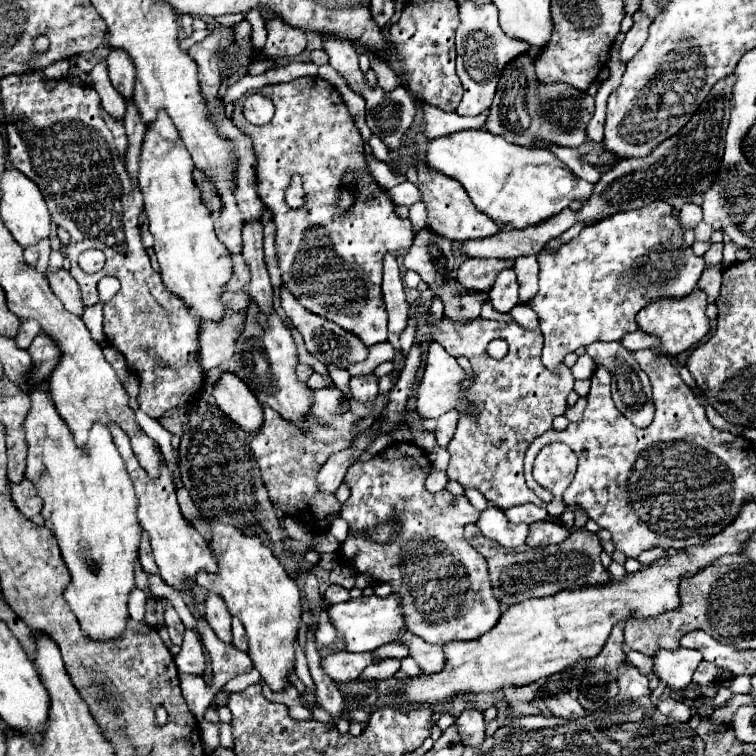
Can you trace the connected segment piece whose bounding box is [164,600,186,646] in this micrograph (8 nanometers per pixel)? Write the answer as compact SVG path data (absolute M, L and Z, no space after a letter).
M164 600L164 604L166 604L166 610L164 610L164 620L166 620L166 624L168 624L168 632L170 632L170 638L172 638L172 642L176 644L176 646L180 646L182 644L182 638L184 638L184 624L182 624L182 620L180 620L180 616L176 614L176 610L172 608L172 604L170 604L170 600Z

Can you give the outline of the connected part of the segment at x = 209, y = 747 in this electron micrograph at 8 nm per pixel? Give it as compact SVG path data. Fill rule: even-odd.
M202 720L200 722L200 732L202 732L204 750L206 752L214 752L220 746L220 728L218 728L218 724L212 724L212 722Z

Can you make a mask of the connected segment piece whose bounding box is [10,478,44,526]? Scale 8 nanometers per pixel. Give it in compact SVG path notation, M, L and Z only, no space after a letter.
M22 480L20 484L10 484L10 492L14 496L14 502L18 506L18 510L32 520L36 526L44 526L44 518L40 514L42 510L42 502L38 500L38 492L34 490L34 484L30 480Z

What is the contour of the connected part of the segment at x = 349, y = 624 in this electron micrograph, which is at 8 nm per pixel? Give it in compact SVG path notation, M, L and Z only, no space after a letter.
M390 594L386 598L378 598L378 596L354 598L350 602L330 606L328 612L336 632L344 636L348 652L372 652L384 644L394 642L400 634L406 632L402 598L398 594Z

